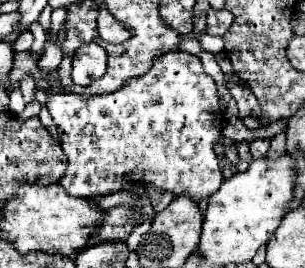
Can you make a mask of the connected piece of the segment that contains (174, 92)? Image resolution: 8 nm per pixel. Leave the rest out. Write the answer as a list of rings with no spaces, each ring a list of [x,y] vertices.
[[[165,52],[157,56],[147,74],[127,80],[123,88],[111,94],[55,94],[47,90],[47,108],[59,130],[61,148],[67,154],[69,166],[61,180],[63,188],[71,196],[107,196],[123,190],[125,186],[153,186],[161,192],[169,192],[175,198],[187,196],[193,202],[211,198],[225,176],[215,152],[217,144],[223,144],[221,98],[217,84],[205,74],[203,64],[189,52]]]

